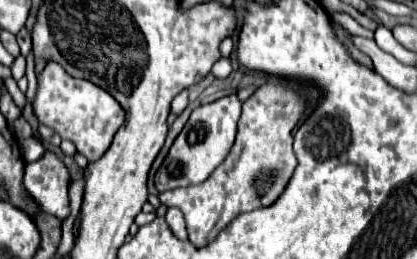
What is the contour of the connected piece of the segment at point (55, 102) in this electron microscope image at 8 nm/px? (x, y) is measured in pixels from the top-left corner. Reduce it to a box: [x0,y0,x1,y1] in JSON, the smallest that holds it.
[34,60,126,162]

